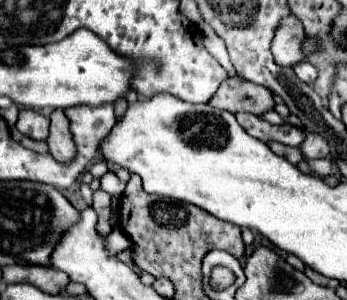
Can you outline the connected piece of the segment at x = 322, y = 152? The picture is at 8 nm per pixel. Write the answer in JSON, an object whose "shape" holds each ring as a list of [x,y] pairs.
{"shape":[[[309,132],[305,142],[301,144],[301,150],[307,158],[327,158],[329,156],[329,142],[315,132]]]}

